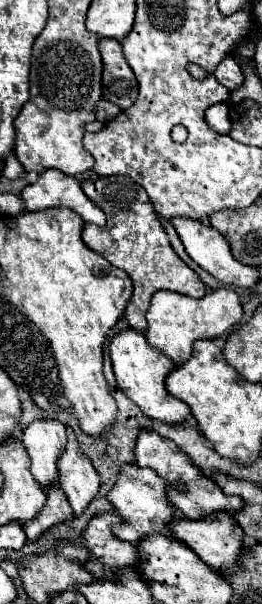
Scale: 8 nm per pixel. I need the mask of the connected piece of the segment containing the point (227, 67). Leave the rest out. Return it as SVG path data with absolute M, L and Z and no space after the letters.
M226 56L226 58L218 64L214 76L216 76L218 82L220 82L222 86L226 86L228 90L238 88L238 86L242 86L242 82L244 82L244 74L242 74L240 66L234 62L232 56Z

